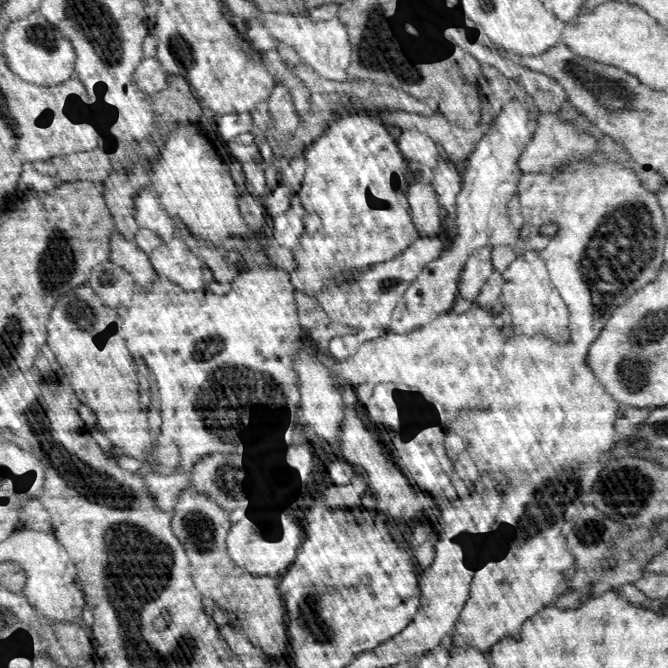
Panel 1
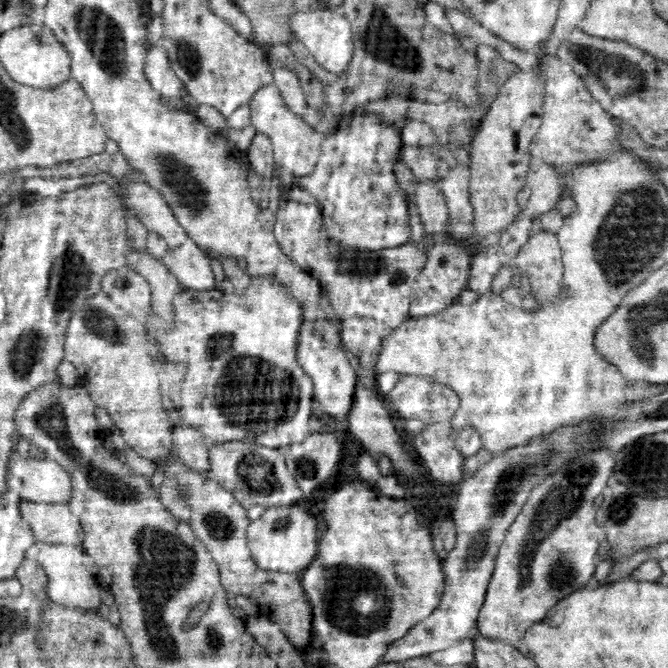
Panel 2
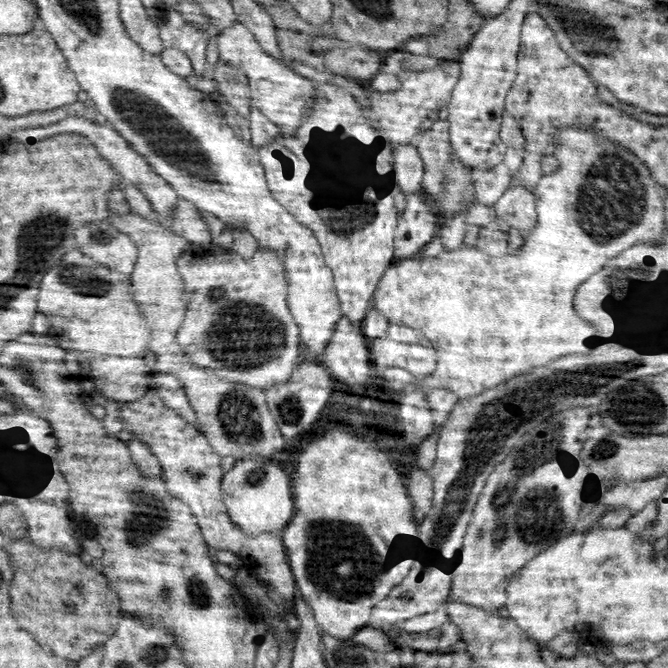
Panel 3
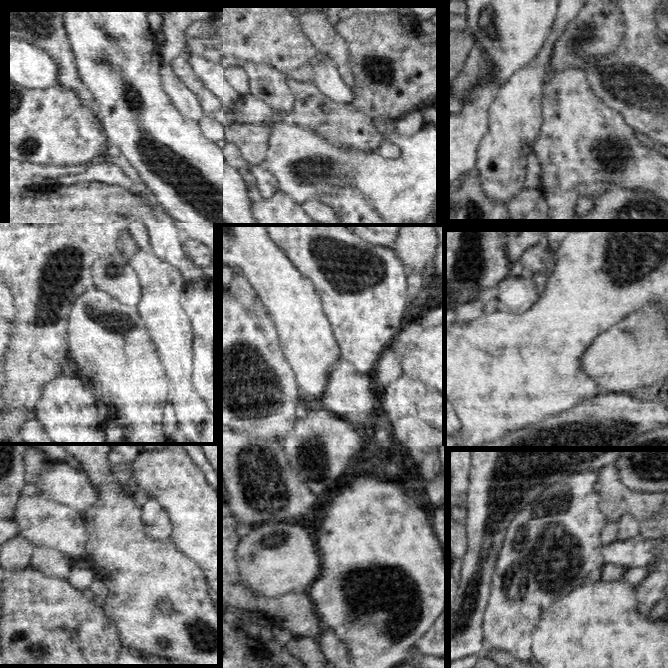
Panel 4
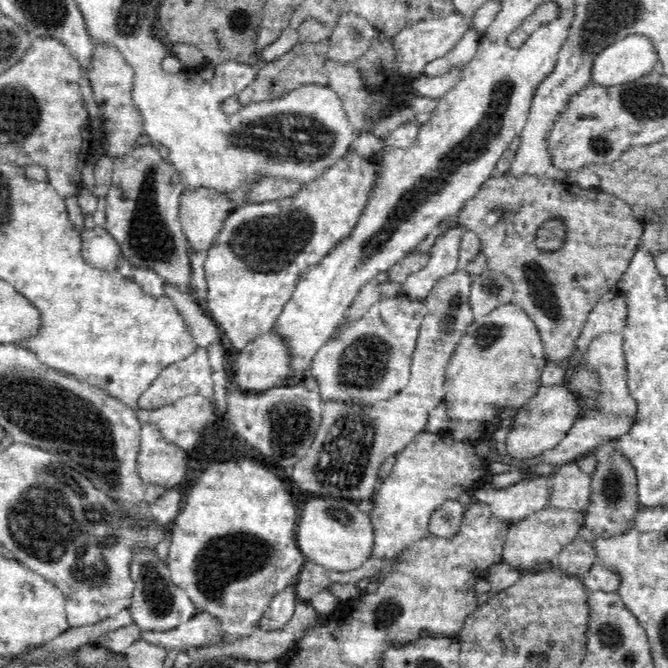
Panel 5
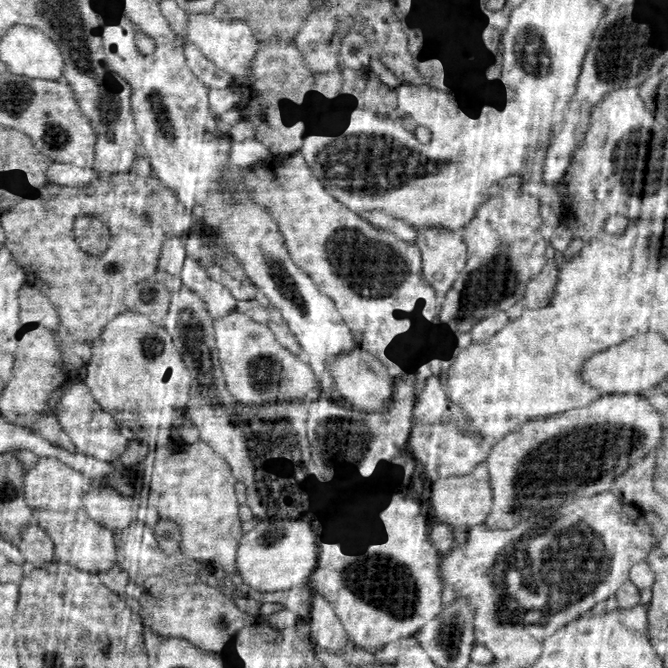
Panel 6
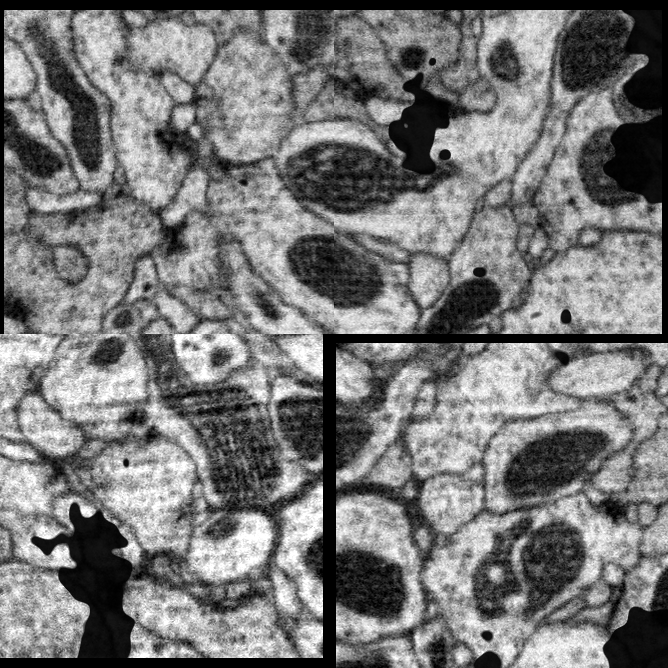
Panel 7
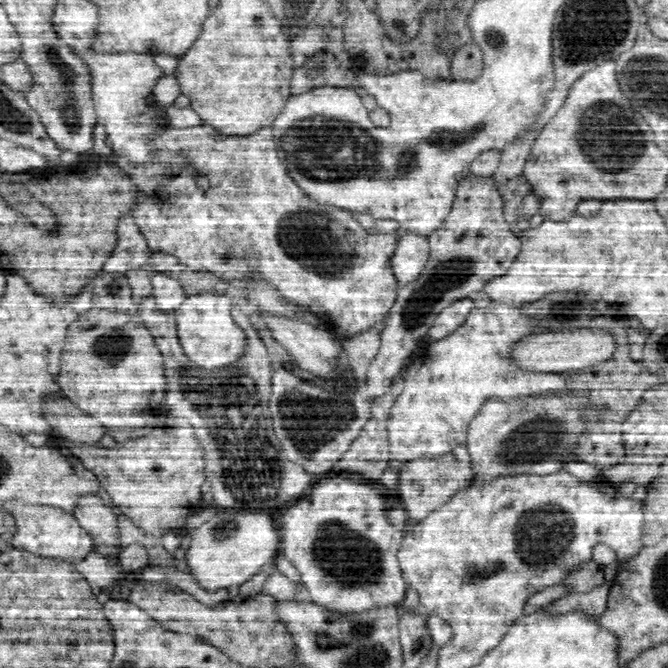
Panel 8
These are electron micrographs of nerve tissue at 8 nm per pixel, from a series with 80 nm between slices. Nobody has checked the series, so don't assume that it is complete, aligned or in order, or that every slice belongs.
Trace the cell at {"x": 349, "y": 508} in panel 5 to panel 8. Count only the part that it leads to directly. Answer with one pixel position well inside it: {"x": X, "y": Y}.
{"x": 232, "y": 548}

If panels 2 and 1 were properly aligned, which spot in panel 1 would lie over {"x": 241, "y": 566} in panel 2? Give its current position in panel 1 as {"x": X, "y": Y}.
{"x": 216, "y": 570}

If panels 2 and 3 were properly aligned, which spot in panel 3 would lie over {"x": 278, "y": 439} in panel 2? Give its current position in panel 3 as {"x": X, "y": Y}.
{"x": 262, "y": 383}

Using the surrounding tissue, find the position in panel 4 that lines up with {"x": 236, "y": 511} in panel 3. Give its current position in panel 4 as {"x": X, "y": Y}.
{"x": 257, "y": 570}

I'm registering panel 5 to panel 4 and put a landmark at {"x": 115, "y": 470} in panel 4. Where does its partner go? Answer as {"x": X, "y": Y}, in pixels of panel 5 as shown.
{"x": 494, "y": 468}

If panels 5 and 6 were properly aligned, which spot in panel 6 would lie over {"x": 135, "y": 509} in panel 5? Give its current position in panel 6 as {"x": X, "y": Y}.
{"x": 483, "y": 545}

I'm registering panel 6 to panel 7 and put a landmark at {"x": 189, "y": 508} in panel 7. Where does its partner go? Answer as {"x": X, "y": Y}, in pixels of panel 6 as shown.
{"x": 232, "y": 520}

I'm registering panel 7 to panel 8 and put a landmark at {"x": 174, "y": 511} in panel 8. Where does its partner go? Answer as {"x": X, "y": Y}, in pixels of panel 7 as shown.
{"x": 164, "y": 517}

